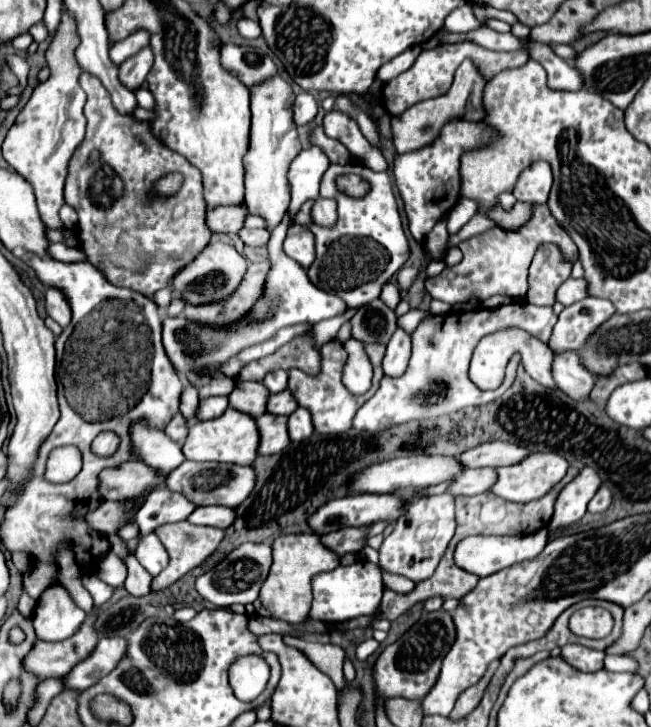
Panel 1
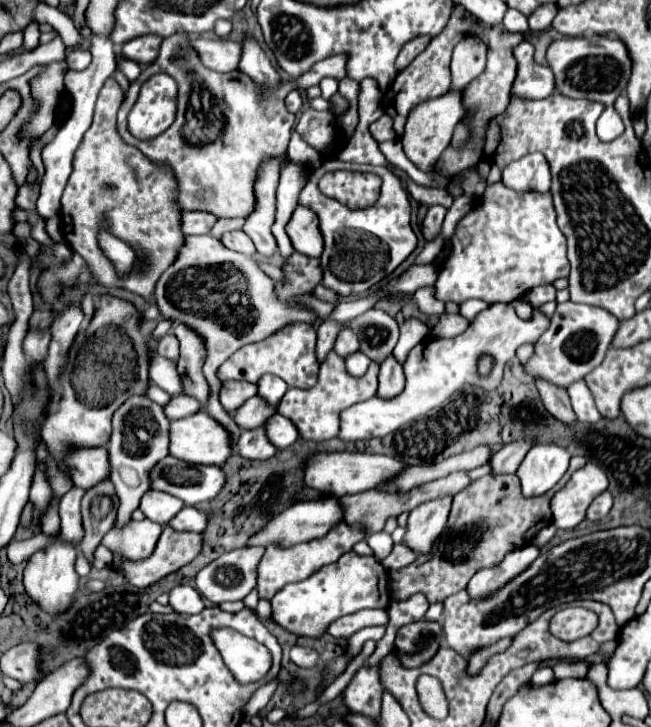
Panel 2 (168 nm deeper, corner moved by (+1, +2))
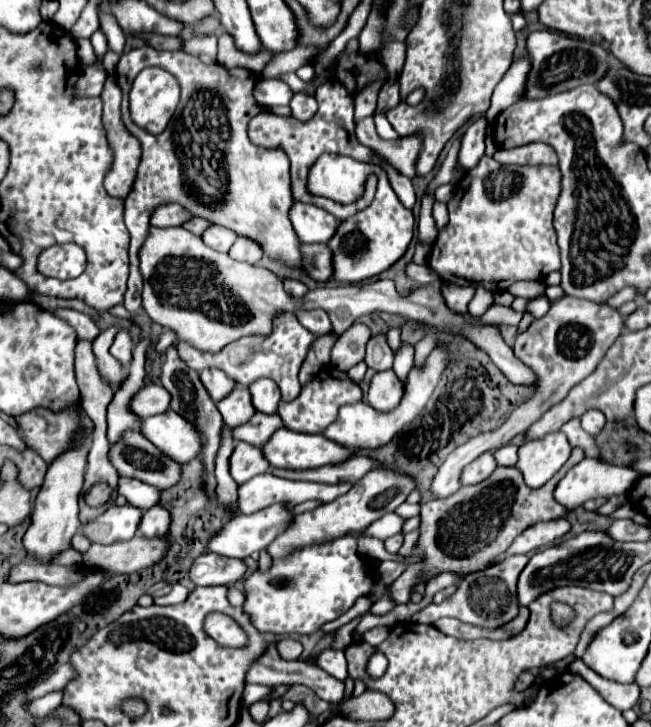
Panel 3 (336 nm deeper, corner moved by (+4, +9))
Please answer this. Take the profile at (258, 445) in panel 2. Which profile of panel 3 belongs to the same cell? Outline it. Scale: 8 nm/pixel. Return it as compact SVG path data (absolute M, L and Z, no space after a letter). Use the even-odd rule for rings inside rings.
M236 442L236 448L230 456L230 474L236 484L244 484L246 480L264 474L270 468L266 458L262 456L260 446L250 446L246 442Z

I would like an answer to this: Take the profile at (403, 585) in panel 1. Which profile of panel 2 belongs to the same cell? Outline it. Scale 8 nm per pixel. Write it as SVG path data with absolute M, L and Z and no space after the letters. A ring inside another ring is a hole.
M395 545L393 551L391 551L391 555L385 557L381 563L383 563L383 567L385 567L387 571L397 571L397 569L407 567L407 565L413 563L415 559L417 559L417 555L415 555L413 551L409 551L409 549L403 547L403 545Z

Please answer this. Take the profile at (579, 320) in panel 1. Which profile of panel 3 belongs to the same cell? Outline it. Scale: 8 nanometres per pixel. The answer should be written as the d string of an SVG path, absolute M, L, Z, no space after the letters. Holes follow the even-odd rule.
M562 296L562 298L554 300L548 314L544 318L534 320L528 326L528 330L516 338L516 344L514 344L514 354L526 366L530 366L538 376L536 394L530 400L526 400L524 404L520 404L498 430L484 432L484 434L470 438L466 444L458 446L446 458L446 462L440 466L440 470L432 482L432 492L436 494L436 498L446 498L446 496L454 494L460 488L460 474L462 474L464 466L474 462L480 454L494 452L494 450L502 448L504 444L508 444L514 436L526 432L552 404L558 404L570 392L572 386L576 386L590 372L594 372L594 368L600 364L606 350L622 334L622 330L624 330L624 318L618 314L618 310L614 310L610 306L596 304L590 300L572 298L572 296Z

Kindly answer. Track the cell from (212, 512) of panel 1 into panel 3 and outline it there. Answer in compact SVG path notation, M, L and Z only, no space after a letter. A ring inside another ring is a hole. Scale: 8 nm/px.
M160 506L146 510L146 514L142 516L142 526L138 528L138 532L142 536L162 536L164 532L168 532L170 528L170 516L166 514L166 510L162 510Z

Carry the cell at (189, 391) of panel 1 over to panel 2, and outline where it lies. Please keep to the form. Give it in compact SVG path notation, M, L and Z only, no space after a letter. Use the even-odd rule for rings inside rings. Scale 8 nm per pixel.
M157 353L151 355L151 381L161 387L163 391L167 391L171 397L183 395L181 391L181 375L177 375L177 365Z

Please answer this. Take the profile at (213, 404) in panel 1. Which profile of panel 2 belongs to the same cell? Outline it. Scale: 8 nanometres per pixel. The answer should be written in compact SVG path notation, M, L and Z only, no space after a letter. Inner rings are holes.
M179 395L179 397L173 397L171 403L165 407L165 415L169 419L183 419L201 409L203 409L201 403L197 403L197 399L193 399L191 395Z

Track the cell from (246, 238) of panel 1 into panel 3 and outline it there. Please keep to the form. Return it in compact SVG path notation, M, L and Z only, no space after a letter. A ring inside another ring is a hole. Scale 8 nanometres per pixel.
M208 226L208 228L204 230L204 234L202 234L204 244L208 244L210 248L220 250L220 252L228 252L230 246L236 242L236 238L238 238L238 236L236 236L234 232L230 234L230 230L218 228L218 226Z

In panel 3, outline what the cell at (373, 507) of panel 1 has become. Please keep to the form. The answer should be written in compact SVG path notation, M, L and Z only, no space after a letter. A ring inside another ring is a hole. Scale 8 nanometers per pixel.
M274 504L250 516L238 514L230 518L230 522L226 522L218 532L214 532L214 536L208 540L208 552L220 554L220 556L232 556L232 558L246 558L252 552L260 552L262 548L266 548L278 534L282 534L288 528L292 520L294 520L294 514L286 510L282 504Z

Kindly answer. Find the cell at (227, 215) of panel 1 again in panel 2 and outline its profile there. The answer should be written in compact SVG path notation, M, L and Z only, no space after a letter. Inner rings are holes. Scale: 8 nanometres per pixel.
M185 211L183 213L183 233L185 235L205 235L215 225L217 217L205 211Z

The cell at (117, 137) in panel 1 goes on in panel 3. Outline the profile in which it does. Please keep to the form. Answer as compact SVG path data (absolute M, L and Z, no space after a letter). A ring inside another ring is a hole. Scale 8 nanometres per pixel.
M110 76L104 84L104 90L102 90L102 102L104 102L104 114L102 114L102 122L104 122L104 128L106 128L106 134L108 134L108 142L114 150L114 164L112 164L112 170L106 174L104 178L104 188L110 196L116 196L116 198L124 198L128 196L132 184L134 184L134 176L136 176L136 168L140 164L140 142L136 136L132 136L126 126L122 124L122 114L120 114L120 88L114 80L114 76Z

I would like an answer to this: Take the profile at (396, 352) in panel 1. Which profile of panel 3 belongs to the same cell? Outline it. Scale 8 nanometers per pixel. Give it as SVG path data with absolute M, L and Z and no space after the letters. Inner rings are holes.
M392 370L378 372L370 382L368 402L372 408L376 408L380 412L388 412L400 404L402 392L404 392L404 388Z

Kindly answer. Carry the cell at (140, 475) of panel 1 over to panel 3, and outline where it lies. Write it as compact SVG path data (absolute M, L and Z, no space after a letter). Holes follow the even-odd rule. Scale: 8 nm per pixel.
M36 408L16 416L16 422L26 446L38 452L48 464L70 446L72 434L78 428L74 410L54 414L46 408Z

